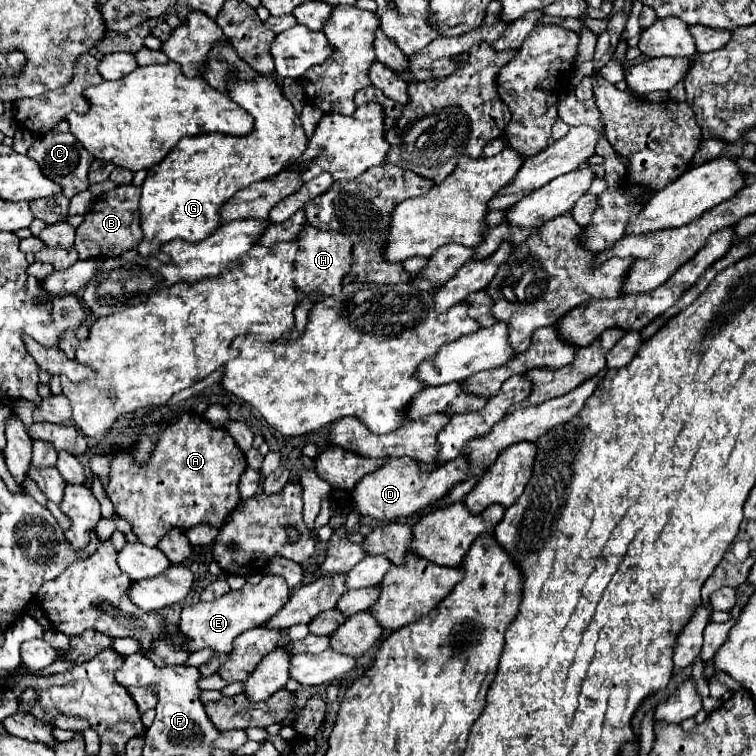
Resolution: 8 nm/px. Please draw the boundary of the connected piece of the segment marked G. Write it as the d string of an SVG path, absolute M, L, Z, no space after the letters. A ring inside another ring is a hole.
M231 73L227 77L227 95L247 113L255 113L253 131L243 137L221 135L221 133L183 137L161 163L157 163L147 171L147 177L141 185L143 193L141 193L141 207L139 207L141 229L145 233L143 241L137 245L137 251L141 257L157 257L157 259L163 257L163 253L159 253L159 247L171 239L185 239L193 243L193 241L201 241L203 237L209 237L209 233L213 233L219 227L219 209L231 195L249 187L255 181L275 177L283 169L291 167L293 161L297 161L305 151L307 137L303 133L299 115L295 113L293 105L287 101L279 83L273 77L257 75L255 79L245 81L245 79L239 79L237 73Z

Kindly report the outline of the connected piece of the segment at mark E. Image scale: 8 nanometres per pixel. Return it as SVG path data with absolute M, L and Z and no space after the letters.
M263 575L261 583L257 585L243 585L237 591L229 591L221 599L211 603L195 603L187 605L181 611L179 629L187 637L187 643L181 647L185 651L199 651L203 647L213 649L215 653L229 653L233 647L233 639L247 629L265 625L289 599L289 587L283 577L277 575Z

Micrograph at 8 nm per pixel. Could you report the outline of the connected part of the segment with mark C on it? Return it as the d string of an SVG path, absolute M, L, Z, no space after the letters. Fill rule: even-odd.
M65 119L61 123L57 123L53 127L53 131L37 137L37 141L33 143L33 147L27 151L27 157L31 157L33 161L37 161L37 165L45 173L45 177L49 177L51 181L55 181L63 189L65 197L69 197L69 199L89 187L87 171L89 171L89 165L93 163L95 157L91 153L87 153L85 147L71 135L69 123Z

